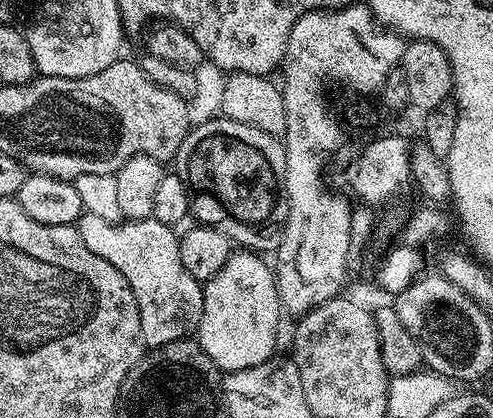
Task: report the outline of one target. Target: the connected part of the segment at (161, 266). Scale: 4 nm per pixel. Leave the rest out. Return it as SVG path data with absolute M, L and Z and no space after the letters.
M83 212L76 223L88 252L101 256L128 280L140 308L140 332L147 347L190 338L197 331L204 308L203 283L197 282L180 261L179 235L152 216L135 222L109 222Z

